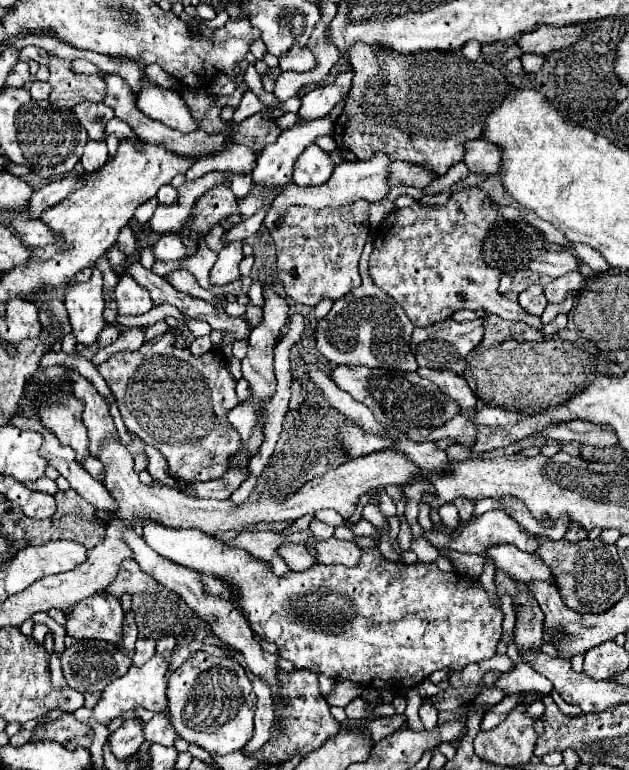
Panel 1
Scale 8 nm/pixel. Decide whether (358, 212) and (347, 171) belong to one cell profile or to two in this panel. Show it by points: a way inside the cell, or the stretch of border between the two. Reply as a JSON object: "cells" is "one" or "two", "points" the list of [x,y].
{"cells":"two","points":[[276,210],[283,212],[291,207],[308,207],[314,210],[339,208],[340,206],[353,204],[358,200],[367,200],[371,203]]}

